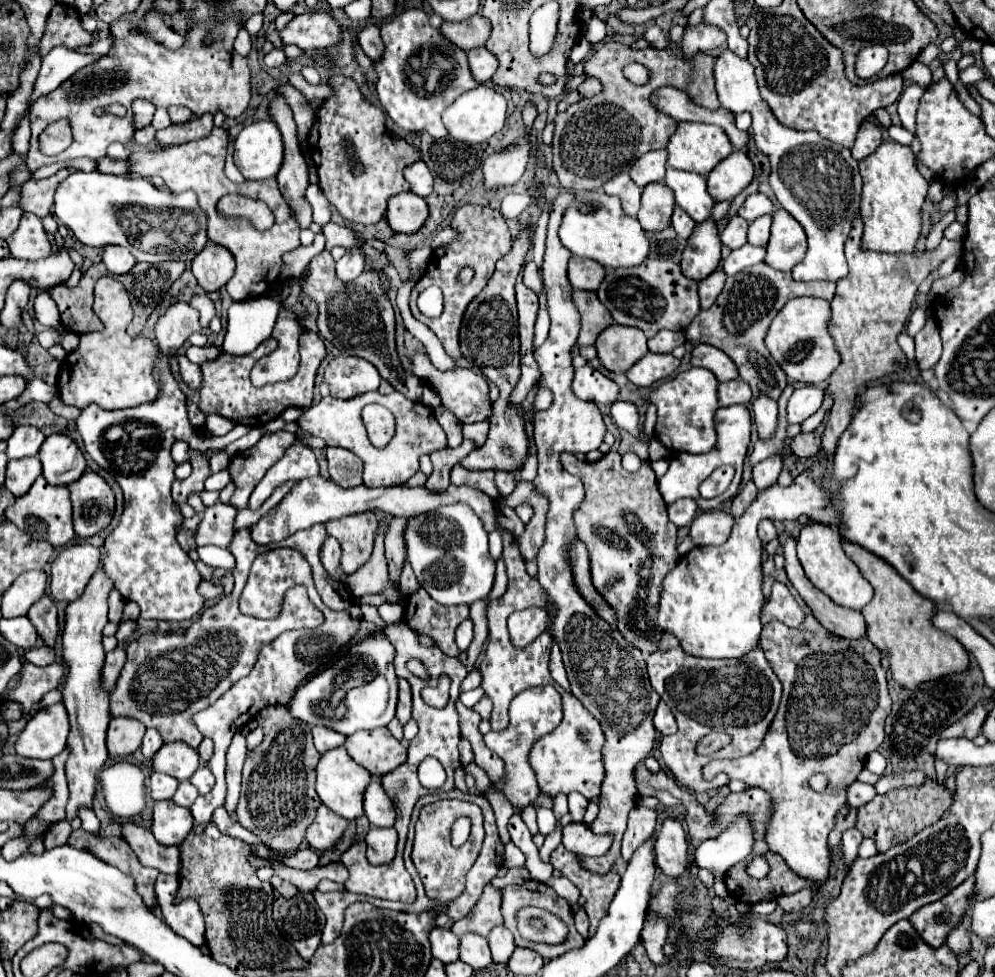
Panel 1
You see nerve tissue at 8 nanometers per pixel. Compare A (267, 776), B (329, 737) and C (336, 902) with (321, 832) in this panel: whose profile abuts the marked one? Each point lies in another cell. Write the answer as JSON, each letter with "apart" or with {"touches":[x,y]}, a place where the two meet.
{"A":{"touches":[311,822]},"B":"apart","C":"apart"}

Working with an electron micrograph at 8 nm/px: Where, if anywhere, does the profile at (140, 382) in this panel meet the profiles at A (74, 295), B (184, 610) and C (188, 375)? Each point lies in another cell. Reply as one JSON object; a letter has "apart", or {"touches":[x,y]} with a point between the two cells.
{"A":{"touches":[94,311]},"B":{"touches":[137,404]},"C":"apart"}

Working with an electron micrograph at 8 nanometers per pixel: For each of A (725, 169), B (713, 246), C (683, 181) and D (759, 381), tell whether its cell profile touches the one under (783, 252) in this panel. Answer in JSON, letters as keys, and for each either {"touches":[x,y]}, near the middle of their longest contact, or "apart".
{"A":"apart","B":"apart","C":"apart","D":{"touches":[776,268]}}

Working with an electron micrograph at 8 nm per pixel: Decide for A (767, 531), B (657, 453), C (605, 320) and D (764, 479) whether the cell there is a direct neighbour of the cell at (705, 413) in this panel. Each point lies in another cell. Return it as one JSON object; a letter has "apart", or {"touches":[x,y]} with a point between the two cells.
{"A":"apart","B":{"touches":[664,445]},"C":"apart","D":"apart"}

